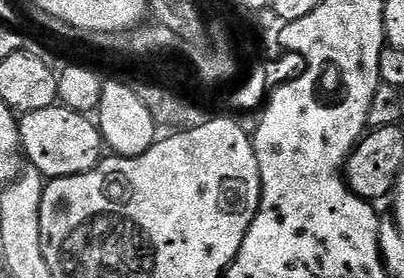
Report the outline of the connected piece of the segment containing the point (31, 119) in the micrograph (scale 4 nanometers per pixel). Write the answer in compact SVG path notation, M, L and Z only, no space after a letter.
M47 106L47 110L31 110L20 117L17 125L21 135L20 151L29 159L35 171L49 180L67 178L90 172L103 159L103 141L96 123L88 115L62 106Z

